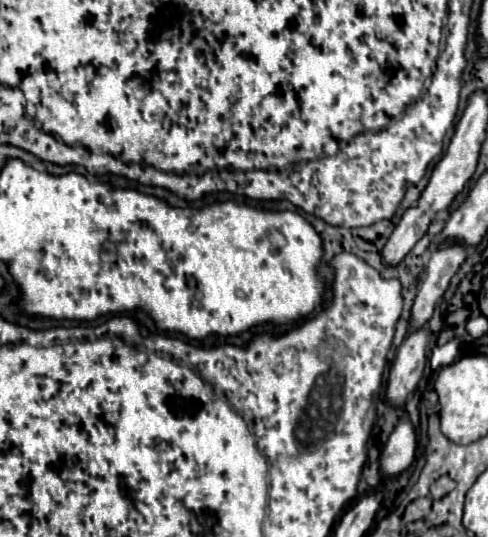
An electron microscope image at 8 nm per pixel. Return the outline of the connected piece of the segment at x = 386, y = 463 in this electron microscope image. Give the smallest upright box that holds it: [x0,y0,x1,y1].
[380,414,416,476]

